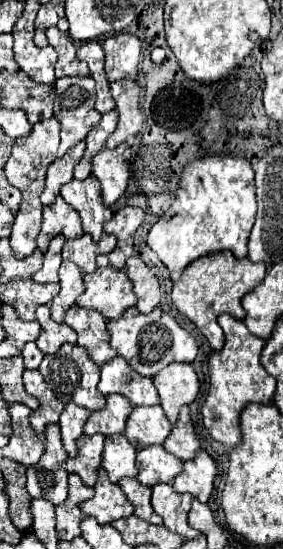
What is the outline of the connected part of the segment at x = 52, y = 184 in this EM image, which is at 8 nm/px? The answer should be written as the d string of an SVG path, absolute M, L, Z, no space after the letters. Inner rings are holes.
M81 141L75 149L71 149L65 157L59 157L55 159L49 169L47 169L47 179L45 179L45 191L41 195L41 203L47 207L47 205L53 205L55 203L55 197L59 195L59 189L61 185L69 183L73 179L73 169L75 165L79 163L79 159L83 157L83 151L85 151L85 143Z

